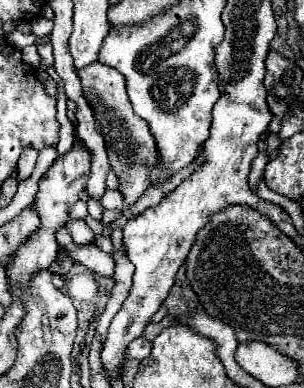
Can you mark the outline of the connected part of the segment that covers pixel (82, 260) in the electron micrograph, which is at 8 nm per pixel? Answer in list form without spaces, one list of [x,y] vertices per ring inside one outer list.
[[[65,224],[55,232],[55,238],[57,238],[59,248],[65,248],[75,262],[79,262],[79,264],[83,264],[83,266],[87,266],[91,270],[99,270],[99,276],[113,276],[115,262],[113,262],[111,254],[103,252],[95,244],[91,244],[91,246],[79,246],[79,244],[75,244],[71,240]]]

